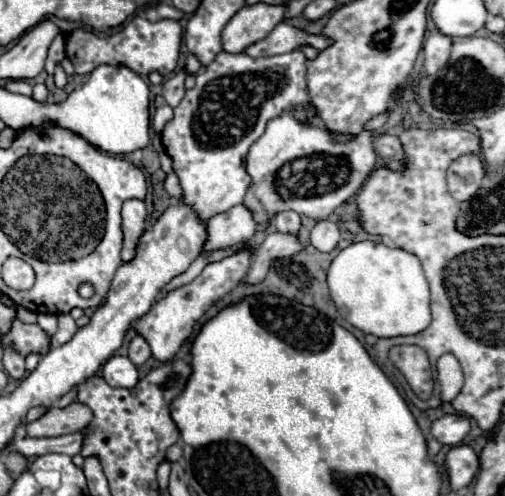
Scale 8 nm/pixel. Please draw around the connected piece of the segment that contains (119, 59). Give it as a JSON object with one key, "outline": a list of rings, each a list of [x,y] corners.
{"outline":[[[134,17],[122,31],[118,33],[112,33],[110,37],[96,37],[96,33],[92,31],[86,31],[86,29],[76,29],[72,31],[68,37],[66,37],[66,57],[72,61],[76,73],[80,75],[86,75],[86,73],[92,73],[98,65],[126,65],[130,67],[134,73],[138,75],[148,75],[152,71],[158,71],[162,77],[168,77],[176,65],[178,65],[178,49],[180,49],[180,41],[182,41],[182,27],[178,21],[172,21],[172,19],[162,19],[162,21],[148,21],[144,17]]]}

